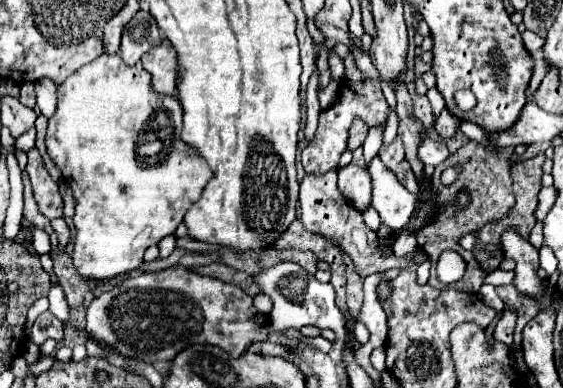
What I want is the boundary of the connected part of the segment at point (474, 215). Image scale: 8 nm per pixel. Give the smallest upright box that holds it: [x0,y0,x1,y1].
[417,141,515,293]

